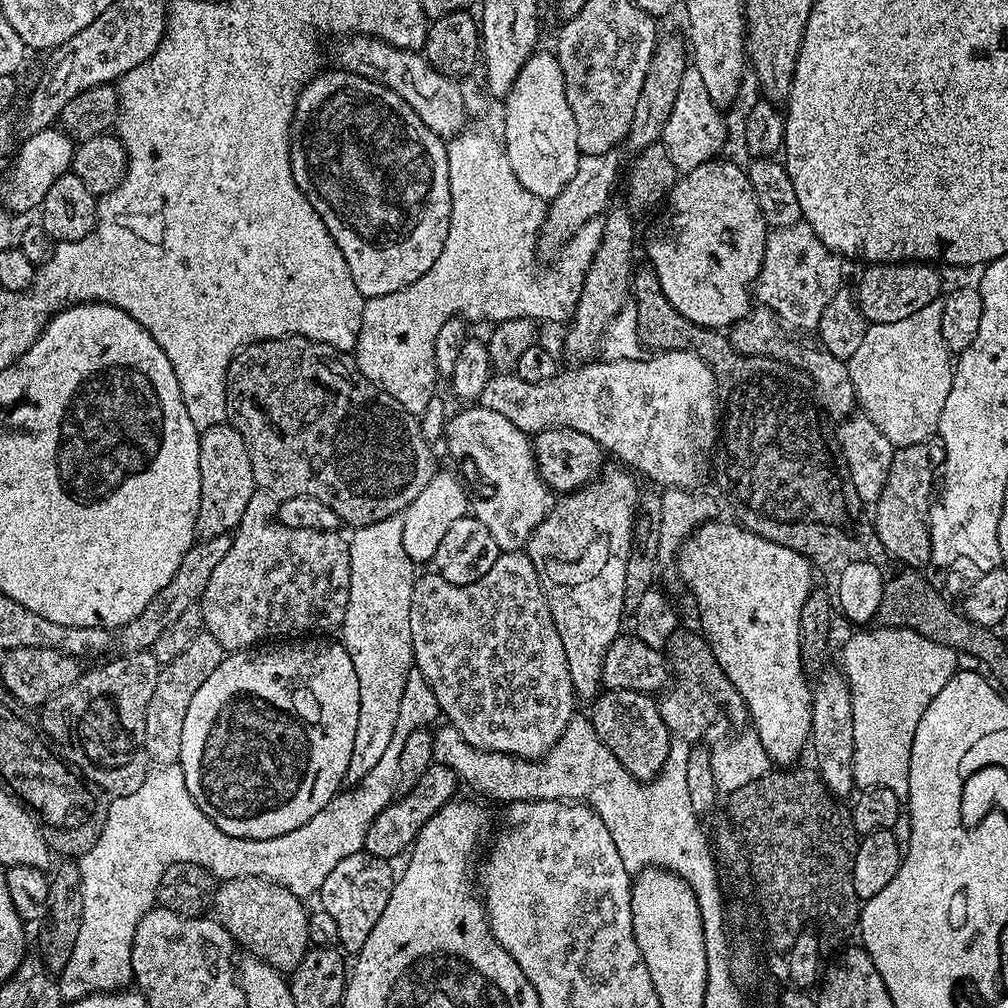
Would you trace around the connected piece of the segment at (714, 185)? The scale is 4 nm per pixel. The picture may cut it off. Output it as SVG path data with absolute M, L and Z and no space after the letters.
M720 159L702 163L676 180L666 197L668 212L659 218L646 242L649 265L671 305L696 325L717 330L731 327L749 312L768 233L747 171L741 165Z

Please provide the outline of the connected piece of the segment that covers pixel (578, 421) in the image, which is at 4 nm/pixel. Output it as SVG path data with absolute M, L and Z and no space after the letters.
M660 350L652 357L638 360L621 360L619 358L611 358L612 360L593 359L591 362L581 363L579 366L572 366L569 372L564 370L557 371L554 378L550 378L546 382L526 382L522 378L518 378L515 374L493 374L489 376L486 386L482 390L479 403L483 407L494 410L494 414L502 414L502 418L510 418L510 422L514 422L514 426L518 426L518 430L535 434L546 430L547 428L569 428L570 430L578 430L578 434L590 434L590 438L594 438L594 442L598 442L601 449L605 453L613 452L624 463L629 464L629 469L641 472L644 476L649 476L652 480L665 480L668 486L692 486L696 480L696 452L704 452L713 447L717 443L718 428L718 389L716 387L716 374L708 367L703 357L696 356L693 352L681 352L679 350Z

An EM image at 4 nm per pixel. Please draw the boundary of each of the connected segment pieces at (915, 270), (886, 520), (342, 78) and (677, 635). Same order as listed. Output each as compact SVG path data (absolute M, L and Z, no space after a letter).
M931 263L873 264L865 269L864 281L860 284L860 292L858 290L858 303L868 324L898 322L901 318L910 318L914 310L922 310L922 306L930 306L930 302L941 299L941 269Z
M939 442L911 444L905 448L896 448L890 462L890 474L886 474L886 486L882 494L876 499L874 511L874 531L882 546L888 551L889 557L897 565L908 570L924 570L932 564L930 558L930 530L928 529L928 510L934 503L934 488L932 492L932 479L937 479L938 466L944 462L944 446Z
M317 71L296 97L294 136L300 139L300 148L291 149L294 182L298 182L298 186L306 194L311 193L312 172L316 172L316 196L314 195L316 212L322 218L326 230L334 238L338 250L342 250L342 258L346 258L346 266L350 266L350 278L354 278L354 286L358 286L361 294L366 298L394 294L394 290L402 290L406 286L410 286L410 282L418 282L418 278L422 278L422 274L426 274L426 270L430 270L430 266L434 266L438 254L442 254L442 246L448 237L448 223L452 213L448 150L445 141L435 132L431 132L426 126L426 122L422 122L422 118L418 118L418 114L414 114L414 110L410 110L410 106L406 106L406 102L402 98L398 98L398 94L394 94L394 90L353 72L335 71Z
M677 630L671 635L666 656L670 661L673 684L665 689L658 700L659 712L668 731L689 744L701 741L701 737L714 726L720 728L729 724L734 728L732 730L738 730L748 720L748 711L738 690L718 666L717 659L714 658L703 635L693 632Z

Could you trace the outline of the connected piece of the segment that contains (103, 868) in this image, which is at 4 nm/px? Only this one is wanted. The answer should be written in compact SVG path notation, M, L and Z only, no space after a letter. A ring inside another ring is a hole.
M163 766L153 767L134 794L113 799L107 805L101 837L94 848L78 860L82 870L82 926L78 926L74 954L70 954L66 970L58 974L60 995L65 1001L81 1000L95 992L118 992L133 983L134 934L138 930L138 922L157 903L156 891L162 874L172 864L198 864L206 866L216 877L220 872L222 833L196 804L186 782L168 782L168 772ZM120 816L152 816L152 828L120 828Z

